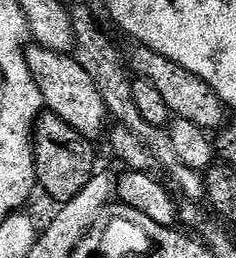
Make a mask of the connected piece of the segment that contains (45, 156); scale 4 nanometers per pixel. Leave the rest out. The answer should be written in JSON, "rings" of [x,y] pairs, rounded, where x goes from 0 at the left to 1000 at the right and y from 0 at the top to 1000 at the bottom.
{"rings":[[[186,430],[148,469],[140,570],[148,578],[148,690],[161,725],[186,729],[237,775],[237,795],[263,798],[309,767],[326,767],[326,752],[343,752],[343,736],[386,702],[386,686],[407,663],[403,589],[386,578],[398,574],[390,547],[360,543],[343,519],[326,519],[326,504],[309,504],[301,488],[258,473],[258,457],[242,457],[220,434]]]}

